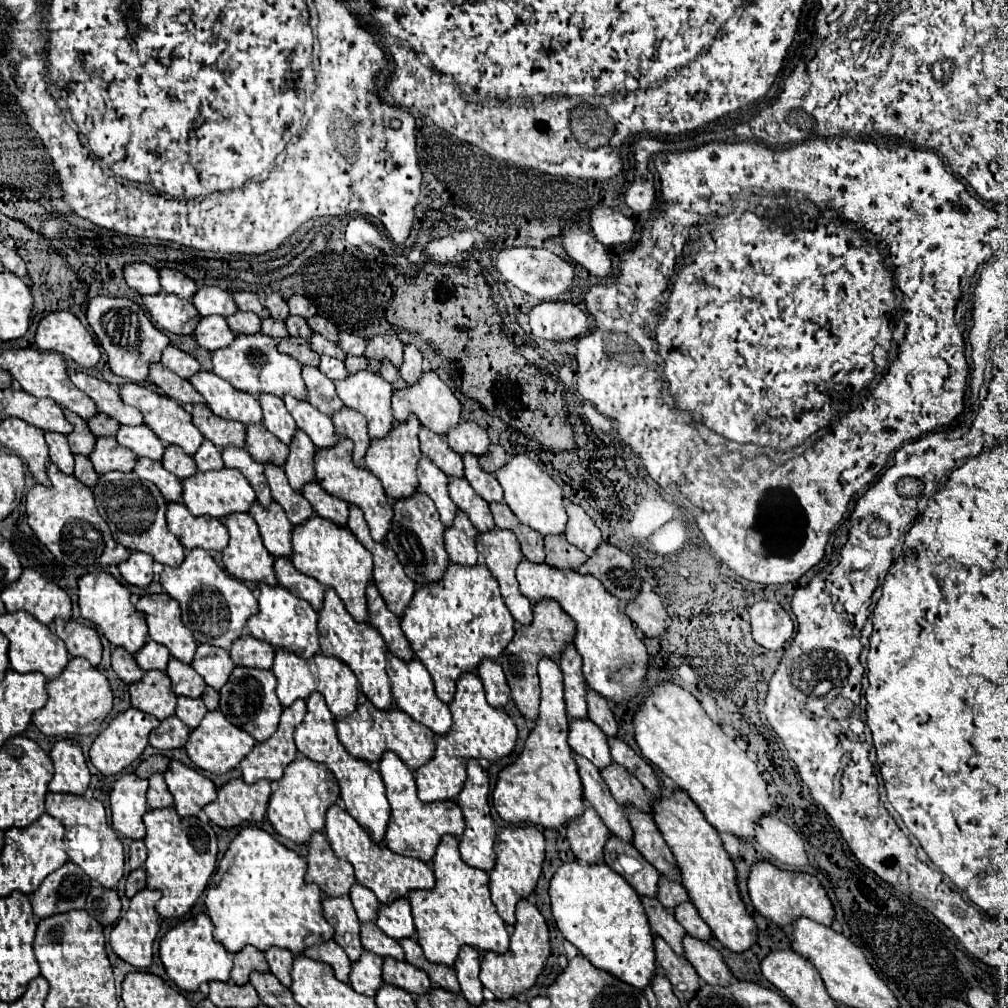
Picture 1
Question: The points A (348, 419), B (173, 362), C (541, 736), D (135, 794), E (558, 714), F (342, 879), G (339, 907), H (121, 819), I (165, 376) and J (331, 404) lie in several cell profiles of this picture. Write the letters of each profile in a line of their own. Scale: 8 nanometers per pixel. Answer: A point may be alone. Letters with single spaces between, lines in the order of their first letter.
A
B
C E
D H
F
G
I
J

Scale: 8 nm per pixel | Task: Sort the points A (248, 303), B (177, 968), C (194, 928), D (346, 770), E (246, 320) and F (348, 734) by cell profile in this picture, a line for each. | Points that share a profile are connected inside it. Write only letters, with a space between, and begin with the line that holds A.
A
B C
D
E
F

